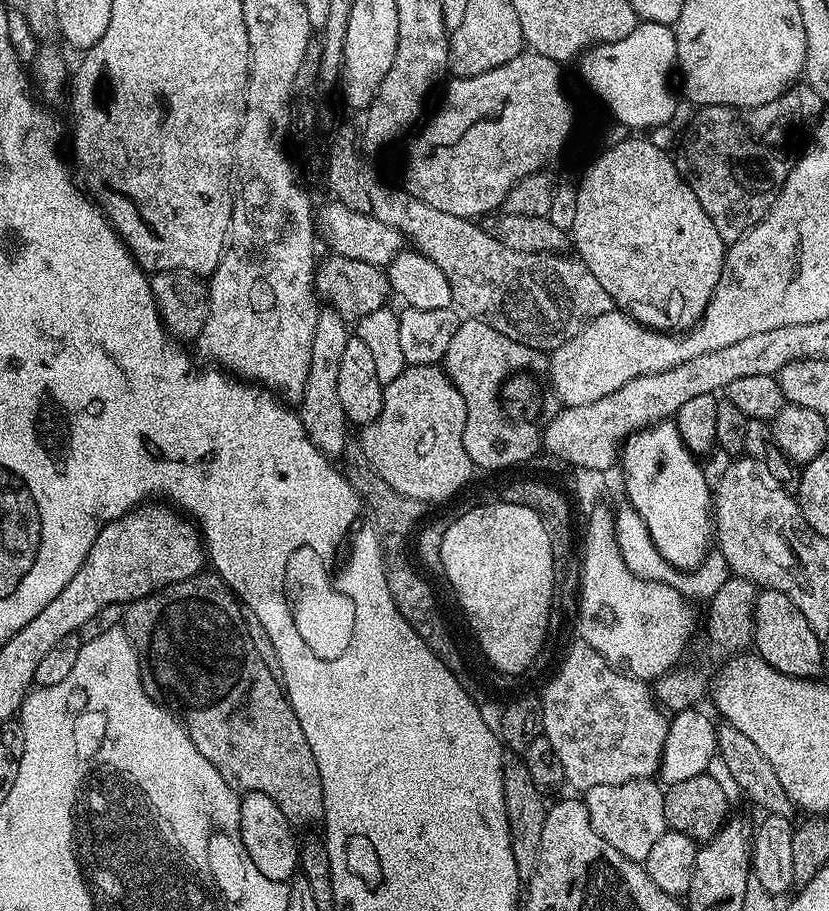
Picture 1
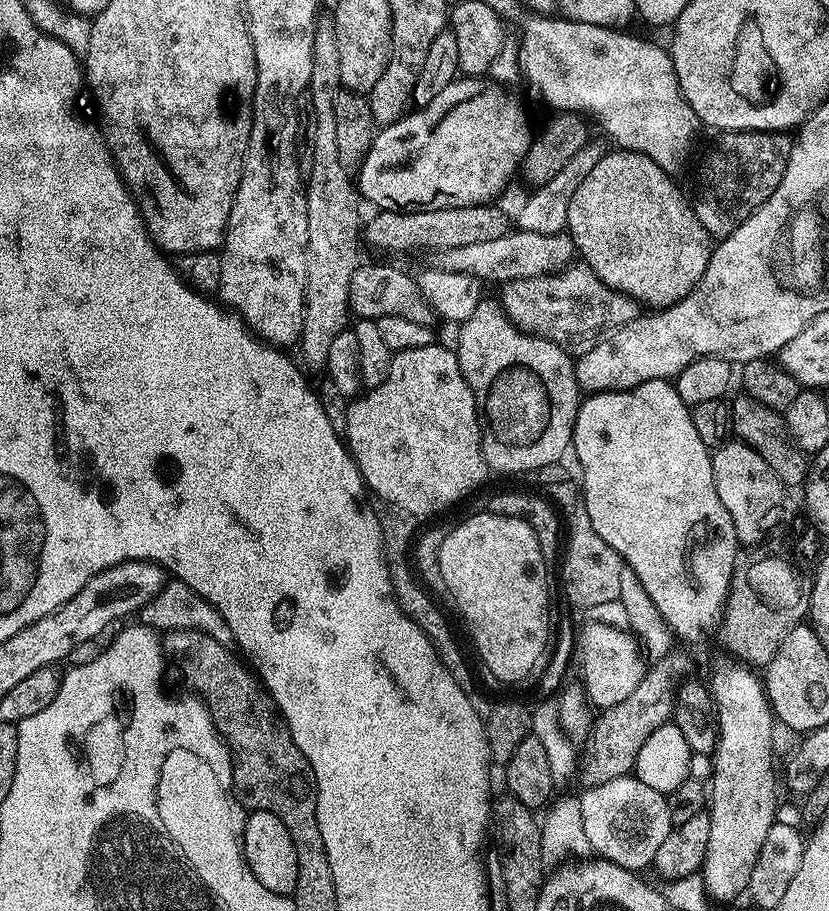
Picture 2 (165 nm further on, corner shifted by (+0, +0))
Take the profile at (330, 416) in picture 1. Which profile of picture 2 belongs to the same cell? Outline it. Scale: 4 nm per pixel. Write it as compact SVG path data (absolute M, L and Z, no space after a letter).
M320 14L316 18L316 29L314 30L314 54L312 55L312 69L310 70L310 82L308 83L307 91L312 92L312 100L310 106L314 110L314 118L318 131L314 133L314 171L312 171L306 178L306 195L308 201L306 202L306 234L308 235L308 261L306 262L306 290L304 291L304 321L302 322L302 334L300 335L300 342L298 351L304 355L303 363L309 364L312 368L323 369L328 363L328 355L330 354L330 345L333 344L334 338L338 338L338 334L342 334L350 324L350 309L348 307L348 291L350 290L350 278L354 278L354 270L360 267L362 257L360 257L360 240L362 244L362 220L360 224L360 204L362 205L361 197L358 195L357 185L350 177L349 169L342 166L342 162L338 162L338 137L336 128L334 126L334 102L332 101L335 96L342 91L340 79L342 78L342 69L340 65L340 58L338 58L338 30L334 26L331 15Z

